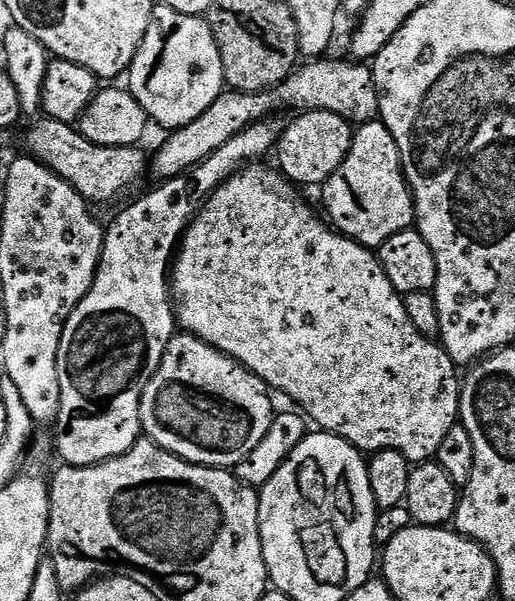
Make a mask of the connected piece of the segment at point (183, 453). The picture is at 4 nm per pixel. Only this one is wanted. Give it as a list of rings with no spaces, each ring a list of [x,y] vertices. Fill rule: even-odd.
[[[180,332],[168,343],[165,355],[161,359],[161,367],[145,387],[139,408],[139,423],[142,432],[165,451],[176,453],[181,459],[191,461],[194,465],[209,465],[213,469],[231,471],[238,467],[245,455],[249,455],[249,451],[253,451],[257,443],[261,443],[261,439],[265,439],[265,431],[269,431],[273,413],[273,409],[270,409],[270,396],[272,397],[272,394],[268,386],[263,384],[263,380],[250,373],[241,363],[237,363],[230,352],[215,349],[191,333]],[[198,401],[204,405],[203,413],[207,417],[214,415],[215,404],[227,405],[223,413],[231,417],[231,421],[224,423],[223,438],[220,441],[207,433],[199,433],[199,421],[194,417],[194,413],[199,409]],[[238,405],[251,414],[242,417]]]

